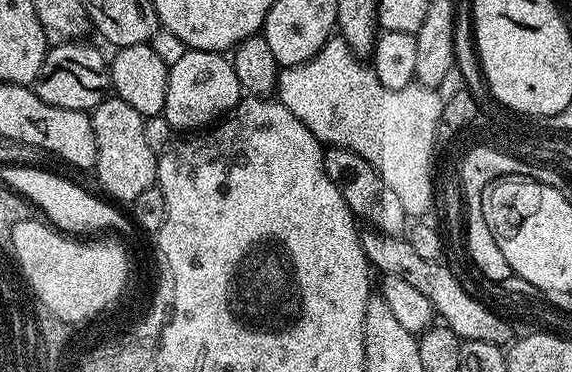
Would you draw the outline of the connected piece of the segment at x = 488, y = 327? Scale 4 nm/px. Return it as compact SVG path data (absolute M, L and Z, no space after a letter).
M367 227L360 232L359 238L368 262L378 272L380 269L380 274L397 275L405 279L405 283L410 283L415 290L421 291L421 295L425 295L433 303L442 324L453 330L463 341L480 341L502 346L512 340L513 334L510 327L502 321L503 317L496 310L482 305L477 299L466 294L464 288L457 283L449 265L442 260L434 261L417 255L410 240L403 235L380 233L377 229Z

